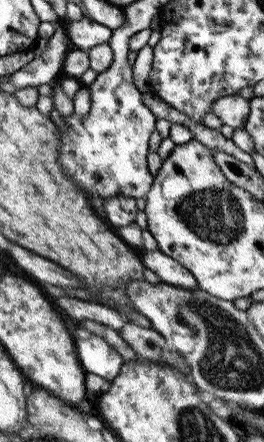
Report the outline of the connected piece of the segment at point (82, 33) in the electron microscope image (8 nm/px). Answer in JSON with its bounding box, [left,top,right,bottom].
[66,17,113,51]

